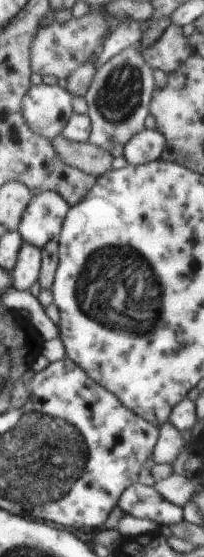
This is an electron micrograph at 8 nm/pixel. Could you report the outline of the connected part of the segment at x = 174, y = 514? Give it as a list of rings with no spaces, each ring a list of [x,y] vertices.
[[[139,482],[122,493],[117,505],[124,514],[153,521],[158,527],[161,525],[170,527],[184,521],[183,508],[160,497],[153,486]]]

